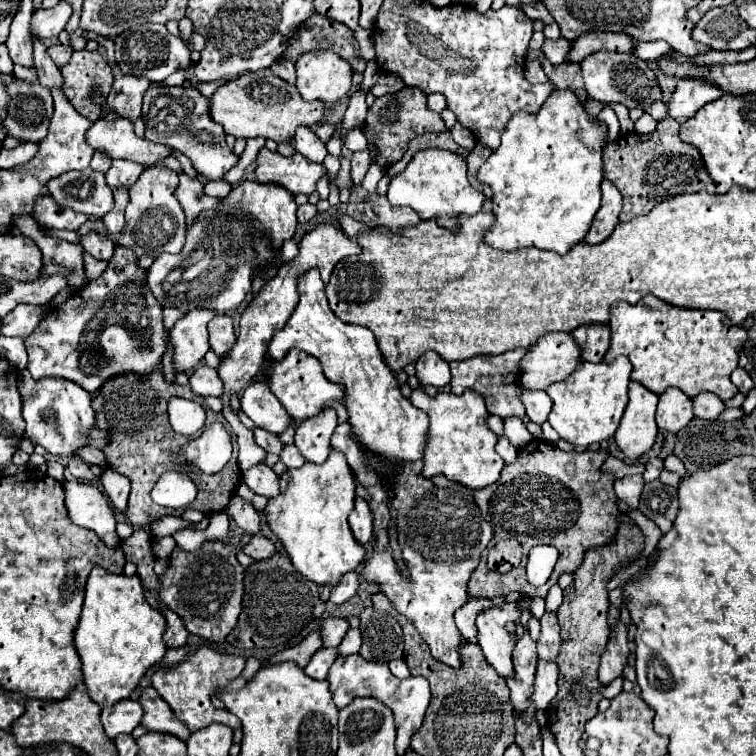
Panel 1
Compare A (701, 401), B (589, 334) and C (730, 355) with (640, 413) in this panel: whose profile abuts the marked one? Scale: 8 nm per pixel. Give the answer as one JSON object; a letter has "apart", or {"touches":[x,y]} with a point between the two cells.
{"A":"apart","B":"apart","C":{"touches":[645,387]}}

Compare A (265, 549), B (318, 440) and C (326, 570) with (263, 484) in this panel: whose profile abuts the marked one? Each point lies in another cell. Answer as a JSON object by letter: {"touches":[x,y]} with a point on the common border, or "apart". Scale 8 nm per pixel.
{"A":"apart","B":"apart","C":{"touches":[278,489]}}

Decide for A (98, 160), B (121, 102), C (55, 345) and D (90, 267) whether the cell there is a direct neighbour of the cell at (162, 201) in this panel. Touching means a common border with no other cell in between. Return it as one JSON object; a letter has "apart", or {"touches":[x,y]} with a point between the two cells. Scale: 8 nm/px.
{"A":"apart","B":"apart","C":{"touches":[129,247]},"D":"apart"}

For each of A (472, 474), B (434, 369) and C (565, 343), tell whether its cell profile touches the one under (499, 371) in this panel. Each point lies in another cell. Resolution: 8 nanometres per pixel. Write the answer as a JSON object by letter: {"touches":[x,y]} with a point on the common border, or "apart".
{"A":{"touches":[477,394]},"B":{"touches":[450,373]},"C":{"touches":[518,370]}}

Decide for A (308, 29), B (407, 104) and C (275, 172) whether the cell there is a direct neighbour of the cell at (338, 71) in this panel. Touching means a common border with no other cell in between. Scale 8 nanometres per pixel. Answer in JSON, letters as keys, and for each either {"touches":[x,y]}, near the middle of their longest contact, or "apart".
{"A":{"touches":[331,50]},"B":"apart","C":"apart"}

